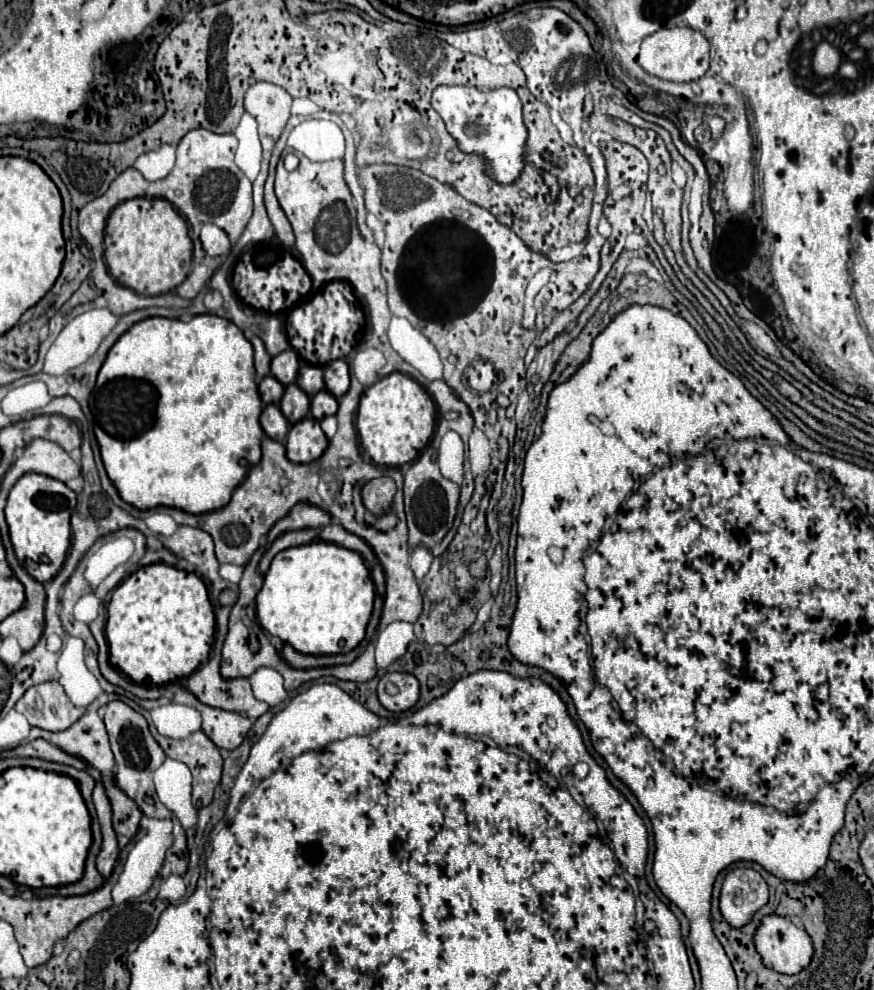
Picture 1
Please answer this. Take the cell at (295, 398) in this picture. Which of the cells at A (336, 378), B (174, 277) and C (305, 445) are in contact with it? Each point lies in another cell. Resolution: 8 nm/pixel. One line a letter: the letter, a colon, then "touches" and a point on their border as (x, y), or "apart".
A: apart
B: apart
C: touches (300, 419)

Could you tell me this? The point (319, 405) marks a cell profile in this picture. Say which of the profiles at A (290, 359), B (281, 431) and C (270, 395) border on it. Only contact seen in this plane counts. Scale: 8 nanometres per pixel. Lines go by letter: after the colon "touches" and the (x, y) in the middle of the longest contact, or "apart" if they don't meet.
A: apart
B: apart
C: apart

